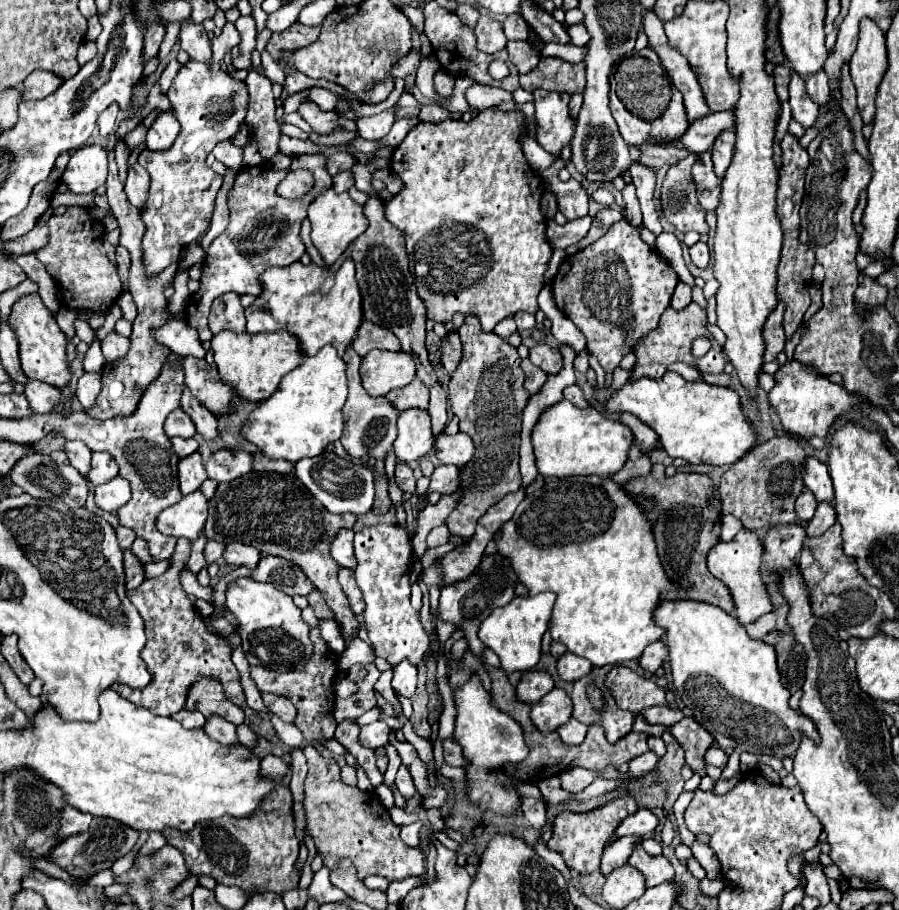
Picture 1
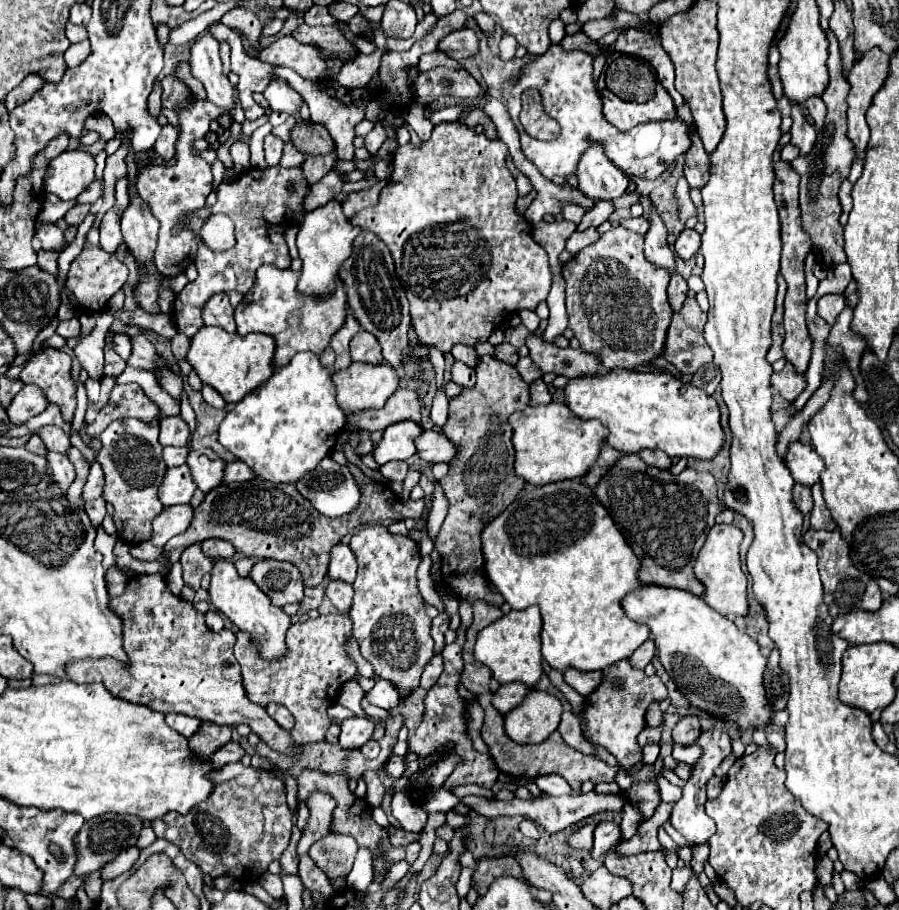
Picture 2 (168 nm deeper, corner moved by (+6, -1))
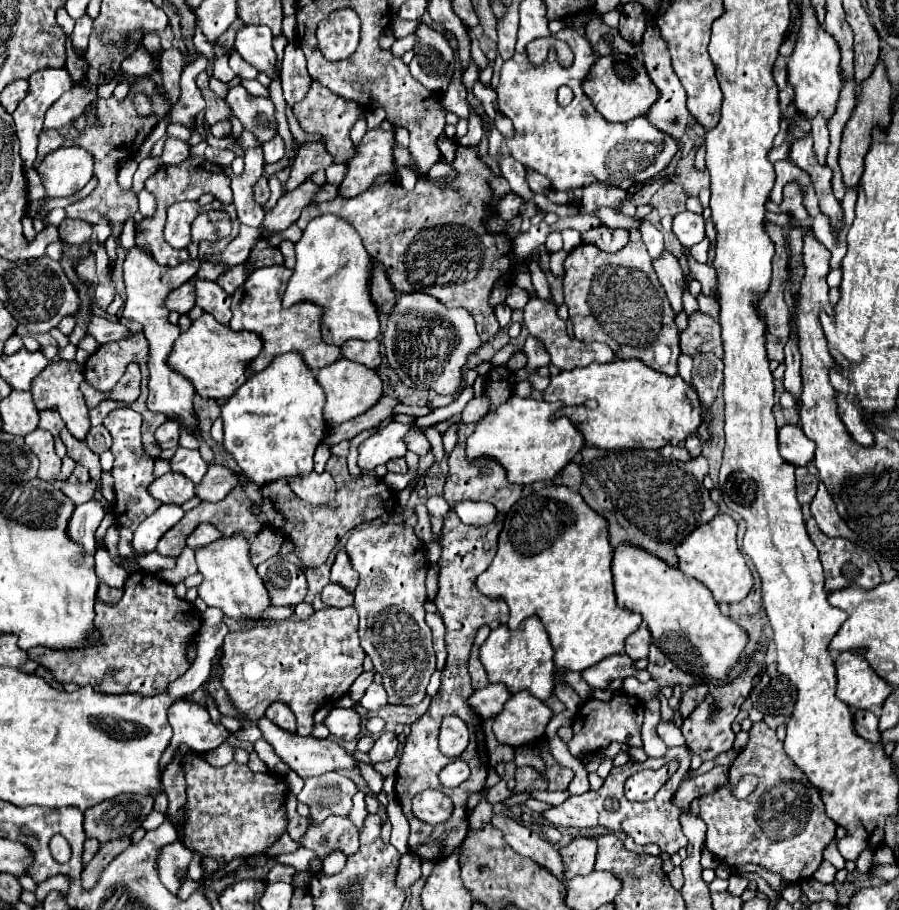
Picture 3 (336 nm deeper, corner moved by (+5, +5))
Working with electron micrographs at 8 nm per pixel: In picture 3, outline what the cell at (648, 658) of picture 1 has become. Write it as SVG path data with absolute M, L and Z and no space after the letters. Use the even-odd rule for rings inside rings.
M640 625L640 629L630 635L630 639L626 639L626 655L632 659L632 661L638 661L638 659L644 659L648 657L648 647L650 647L650 631L646 625Z

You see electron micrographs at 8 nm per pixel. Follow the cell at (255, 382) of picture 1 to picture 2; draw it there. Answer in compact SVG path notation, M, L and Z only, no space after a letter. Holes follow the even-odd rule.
M201 327L193 337L191 337L191 349L187 353L187 361L199 375L199 379L213 387L225 403L237 403L241 401L251 389L257 389L265 379L271 377L273 367L271 359L275 353L275 341L271 335L265 333L247 333L245 337L241 335L231 335L219 327Z

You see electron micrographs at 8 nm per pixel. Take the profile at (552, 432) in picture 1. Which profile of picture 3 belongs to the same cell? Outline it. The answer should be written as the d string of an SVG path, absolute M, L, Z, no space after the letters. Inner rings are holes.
M512 395L476 425L476 431L466 441L468 459L476 459L480 455L498 459L498 463L506 467L510 483L530 485L536 481L552 481L584 447L582 431L566 415L556 417L562 409L562 403Z

